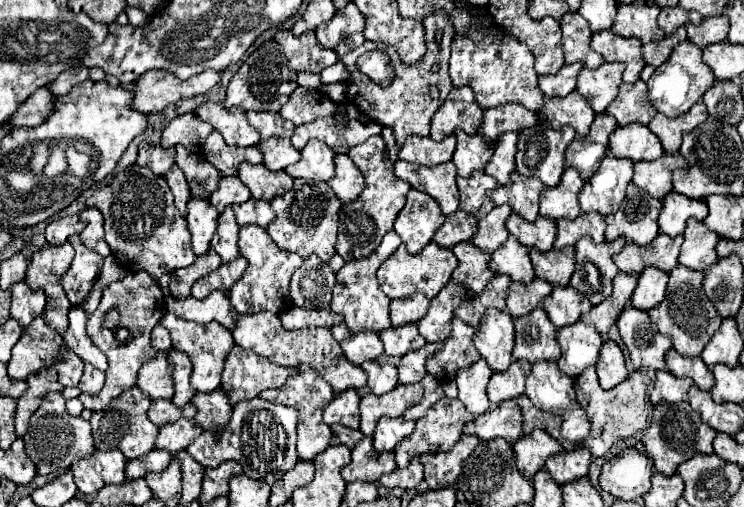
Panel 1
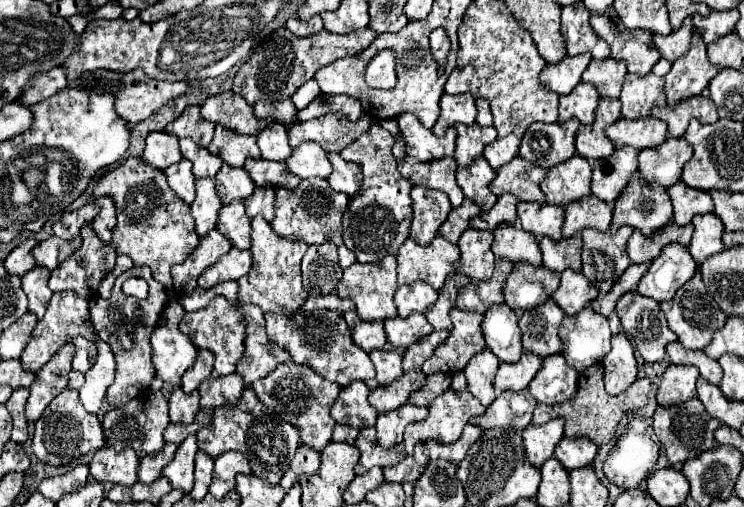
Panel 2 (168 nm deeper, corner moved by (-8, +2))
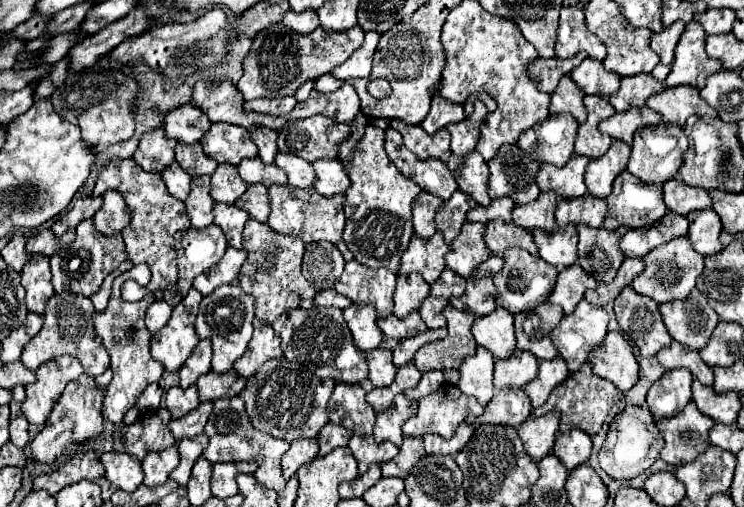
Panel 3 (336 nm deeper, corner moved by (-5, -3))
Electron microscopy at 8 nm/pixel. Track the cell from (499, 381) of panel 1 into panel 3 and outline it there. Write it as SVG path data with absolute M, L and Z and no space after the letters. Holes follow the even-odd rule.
M513 351L509 359L495 361L495 387L523 387L537 375L537 357L529 351Z

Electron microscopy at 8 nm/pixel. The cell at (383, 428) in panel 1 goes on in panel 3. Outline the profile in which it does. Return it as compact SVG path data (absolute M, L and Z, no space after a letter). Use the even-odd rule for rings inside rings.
M403 393L395 395L393 405L389 409L385 409L383 413L377 413L377 421L375 421L375 429L373 429L375 441L377 443L391 441L399 447L403 441L401 427L409 417L415 415L415 411L417 411L417 401L405 397Z

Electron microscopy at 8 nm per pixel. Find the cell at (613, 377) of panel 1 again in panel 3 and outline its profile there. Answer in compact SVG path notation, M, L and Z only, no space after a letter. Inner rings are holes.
M609 331L601 345L589 353L589 363L597 377L611 381L621 393L629 391L639 381L639 363L621 333Z

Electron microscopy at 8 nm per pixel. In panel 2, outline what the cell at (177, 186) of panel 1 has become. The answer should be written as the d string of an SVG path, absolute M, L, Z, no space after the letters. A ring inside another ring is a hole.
M180 160L178 164L172 164L170 168L166 168L166 178L170 188L186 202L192 204L194 202L194 194L196 194L196 180L192 176L192 164L188 160Z

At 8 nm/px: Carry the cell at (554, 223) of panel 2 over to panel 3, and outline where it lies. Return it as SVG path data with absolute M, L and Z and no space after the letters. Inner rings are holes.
M553 191L541 193L533 203L515 205L513 223L521 225L527 231L533 231L533 229L553 231L555 229L555 215L553 215L555 205L557 205L557 195Z

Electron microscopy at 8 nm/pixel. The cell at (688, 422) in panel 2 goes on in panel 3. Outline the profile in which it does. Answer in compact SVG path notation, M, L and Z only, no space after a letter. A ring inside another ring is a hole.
M689 401L675 417L659 419L657 427L665 439L661 459L671 465L691 463L709 447L709 429L713 425L715 421L703 415L693 401Z

